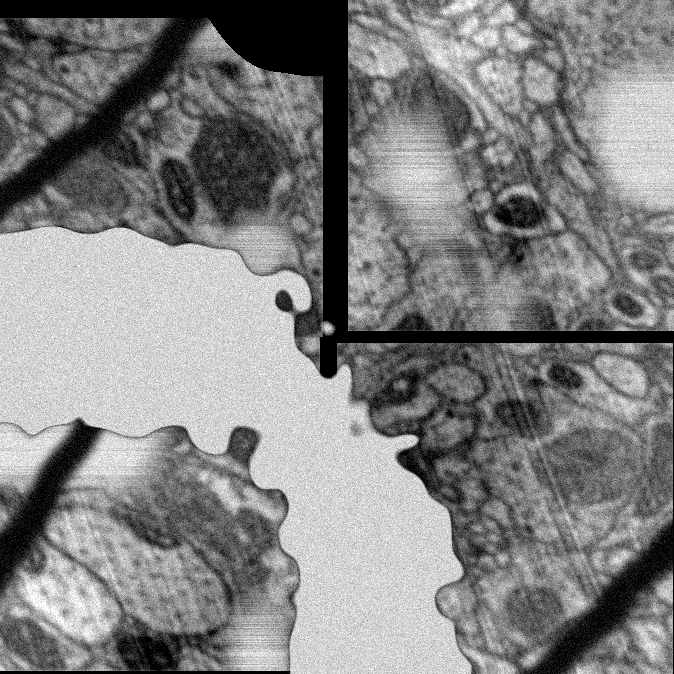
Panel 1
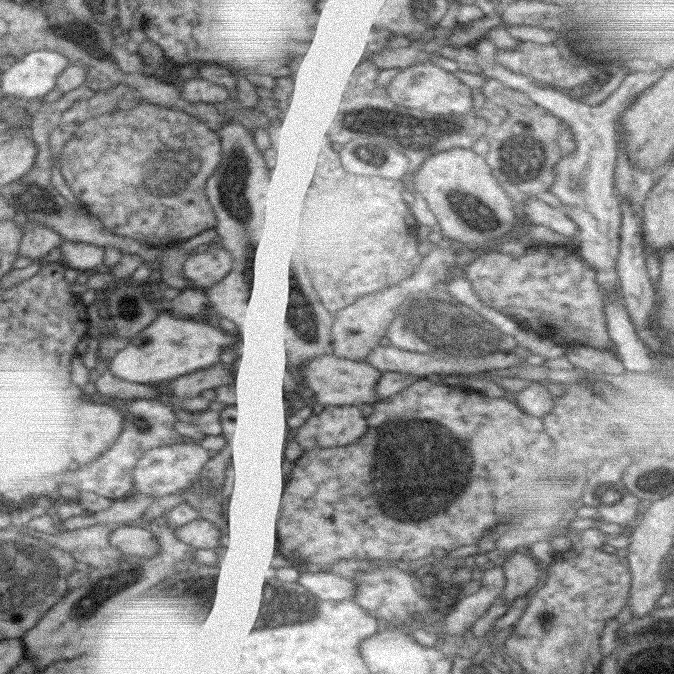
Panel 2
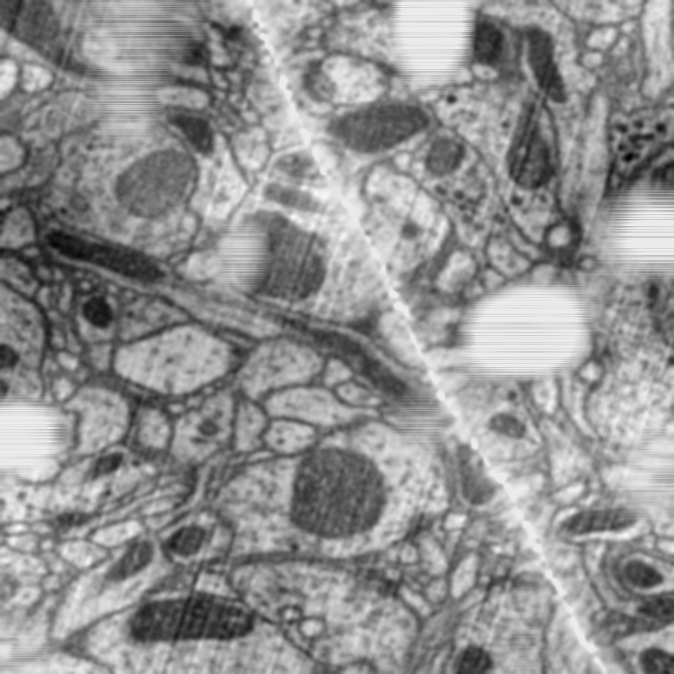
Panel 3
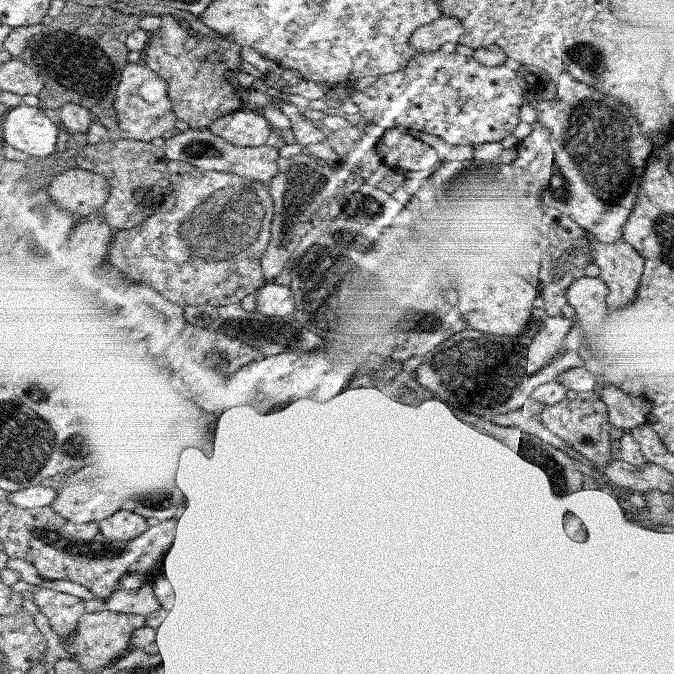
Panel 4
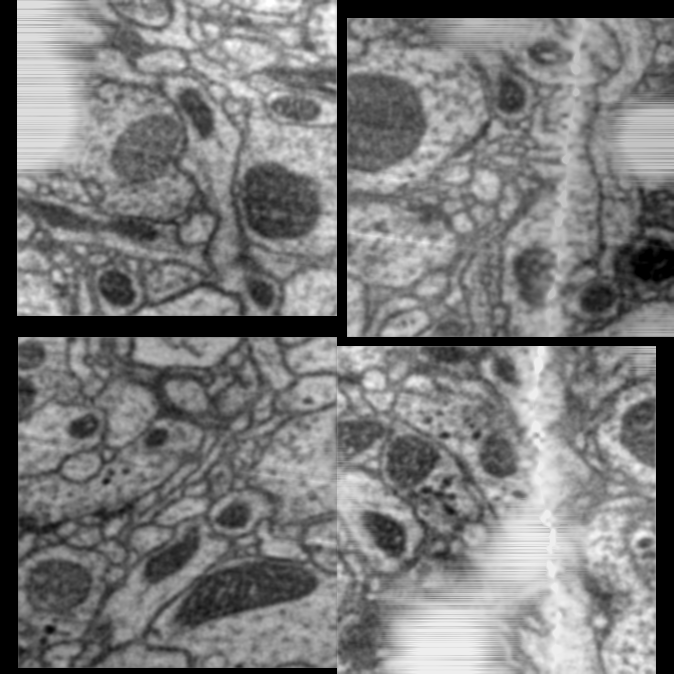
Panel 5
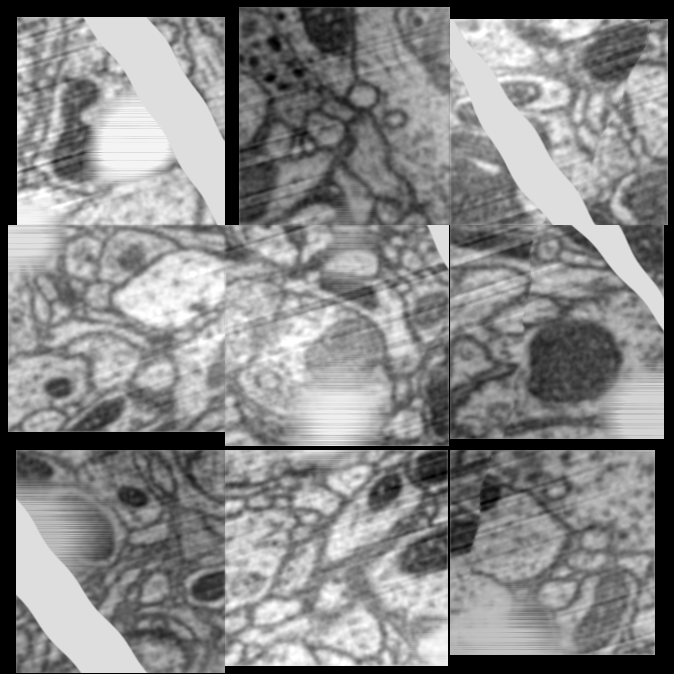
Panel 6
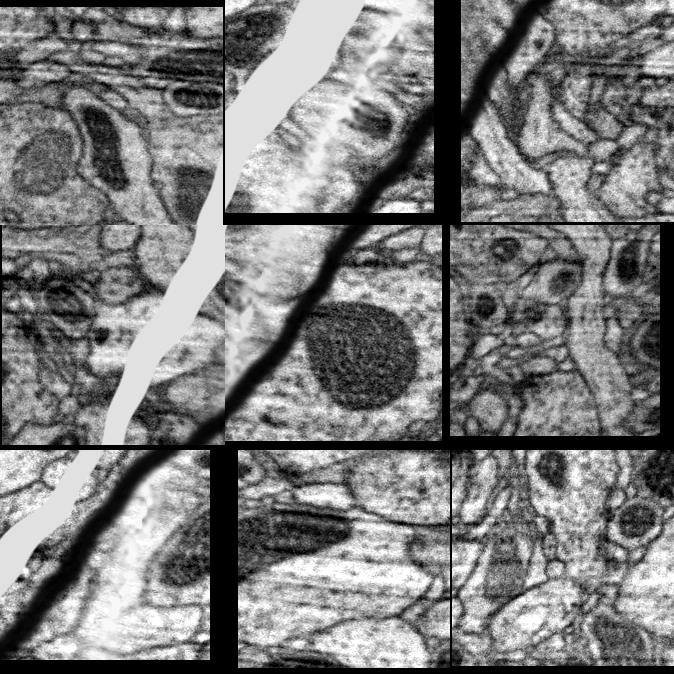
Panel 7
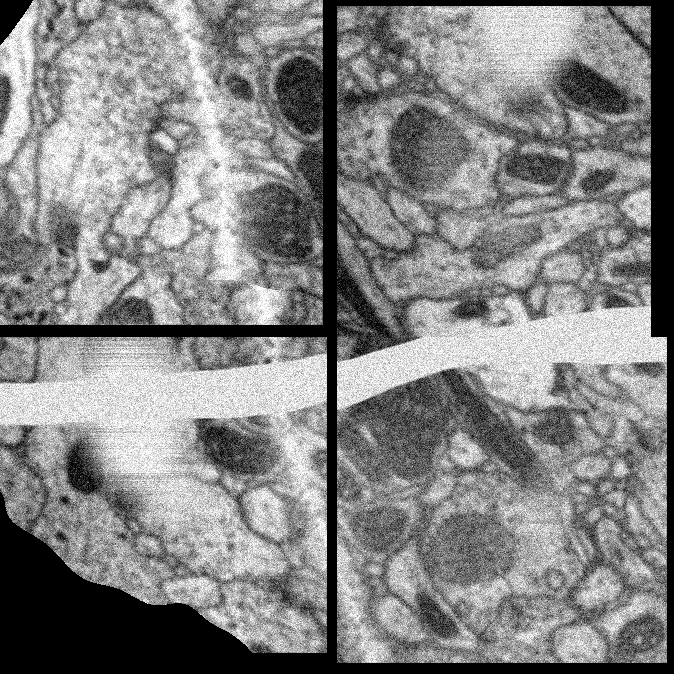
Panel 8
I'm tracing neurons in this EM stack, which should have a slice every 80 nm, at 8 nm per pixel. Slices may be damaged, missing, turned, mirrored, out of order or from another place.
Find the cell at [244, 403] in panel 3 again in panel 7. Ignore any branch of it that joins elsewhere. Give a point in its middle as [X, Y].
[172, 258]

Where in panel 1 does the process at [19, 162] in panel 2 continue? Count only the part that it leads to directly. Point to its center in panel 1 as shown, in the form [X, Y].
[454, 383]

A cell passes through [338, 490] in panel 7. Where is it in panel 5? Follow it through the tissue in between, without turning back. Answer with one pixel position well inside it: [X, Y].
[290, 549]

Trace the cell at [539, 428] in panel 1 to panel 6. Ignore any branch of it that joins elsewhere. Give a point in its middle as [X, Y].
[247, 305]

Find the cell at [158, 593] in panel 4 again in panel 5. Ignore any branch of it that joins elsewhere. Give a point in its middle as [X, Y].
[187, 507]

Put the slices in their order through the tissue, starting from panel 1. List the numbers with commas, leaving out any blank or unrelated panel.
1, 4, 8, 6, 3, 5, 7, 2

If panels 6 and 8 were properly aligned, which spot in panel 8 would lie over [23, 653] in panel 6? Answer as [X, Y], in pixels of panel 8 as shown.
[365, 47]

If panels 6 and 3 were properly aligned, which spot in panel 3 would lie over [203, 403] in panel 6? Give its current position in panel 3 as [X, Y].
[186, 479]

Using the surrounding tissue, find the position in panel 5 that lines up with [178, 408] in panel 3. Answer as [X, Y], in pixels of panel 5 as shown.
[211, 380]

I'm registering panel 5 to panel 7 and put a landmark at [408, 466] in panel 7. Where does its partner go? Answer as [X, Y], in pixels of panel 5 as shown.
[369, 221]

